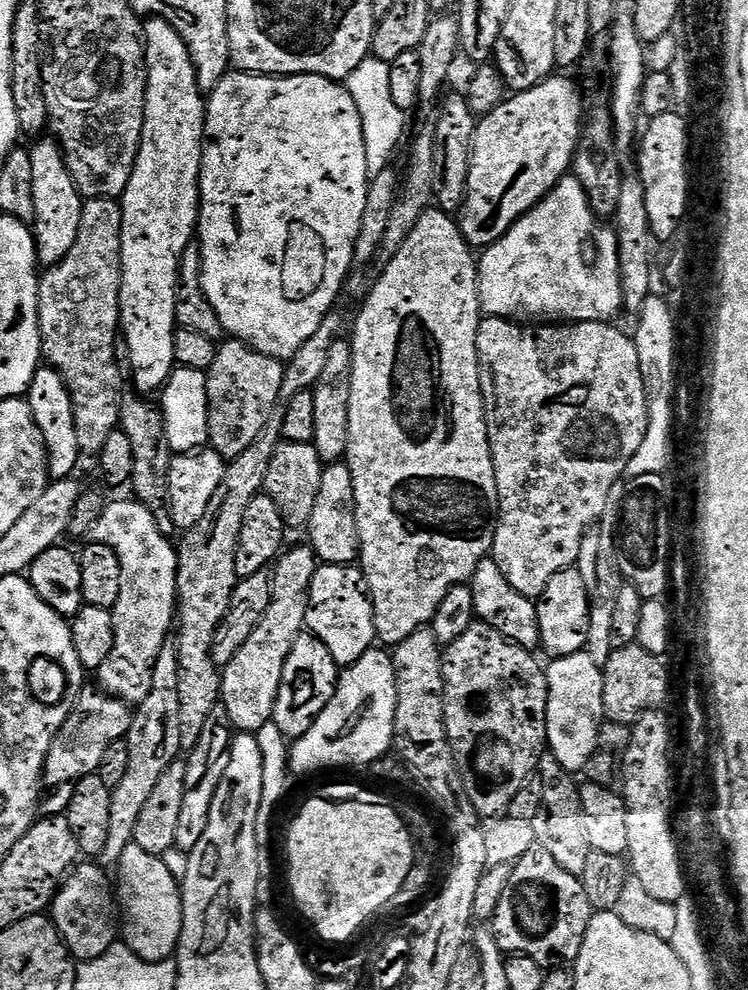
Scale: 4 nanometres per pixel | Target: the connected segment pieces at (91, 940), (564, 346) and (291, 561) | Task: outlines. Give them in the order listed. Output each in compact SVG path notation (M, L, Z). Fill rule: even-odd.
M96 862L77 863L52 899L50 919L56 925L69 954L77 962L102 958L118 942L122 913L118 907L118 892L113 877L111 880L107 871L107 867Z
M488 316L480 321L478 334L480 381L484 395L484 412L488 415L488 437L494 462L494 478L498 482L500 499L500 520L496 523L496 537L492 543L490 559L500 567L502 574L506 574L506 582L510 582L510 586L514 586L514 590L518 590L518 594L523 596L533 598L543 596L554 574L575 565L582 550L582 538L605 519L604 511L612 500L612 491L615 490L616 483L625 479L624 471L626 466L630 466L630 458L638 454L638 446L642 446L642 438L646 438L648 395L644 385L642 362L638 362L635 339L629 333L627 336L622 329L615 328L616 326L615 323L598 320L556 322L551 326L525 326L523 323L498 316Z
M311 546L303 547L292 549L289 547L277 559L270 572L272 578L270 606L266 610L262 622L258 622L254 634L250 634L250 638L246 638L246 646L242 646L242 650L238 650L238 654L234 654L234 658L229 664L223 665L220 678L220 704L226 710L226 714L230 714L230 722L237 733L251 732L255 734L262 726L273 721L272 715L278 702L278 690L282 686L282 674L286 670L286 658L290 658L290 650L294 650L294 642L305 631L304 619L308 613L308 591L312 585L318 561L316 551Z

